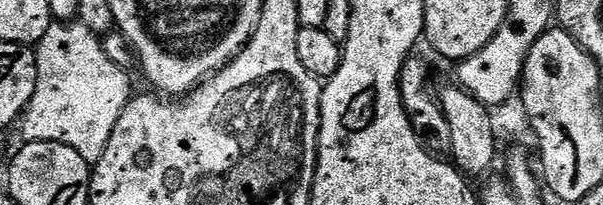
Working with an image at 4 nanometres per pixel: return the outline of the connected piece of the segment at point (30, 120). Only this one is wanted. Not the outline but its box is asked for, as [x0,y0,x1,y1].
[19,20,133,164]

